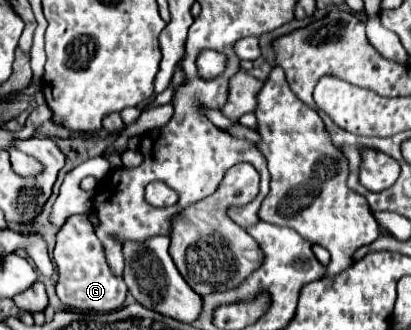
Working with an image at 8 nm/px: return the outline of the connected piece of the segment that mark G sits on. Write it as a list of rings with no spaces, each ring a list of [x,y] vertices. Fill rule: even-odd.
[[[71,216],[57,234],[57,244],[53,250],[53,262],[57,270],[55,292],[59,300],[75,312],[113,312],[123,306],[127,298],[127,286],[117,280],[105,264],[105,252],[101,252],[101,242],[93,232],[93,224],[87,216]]]

